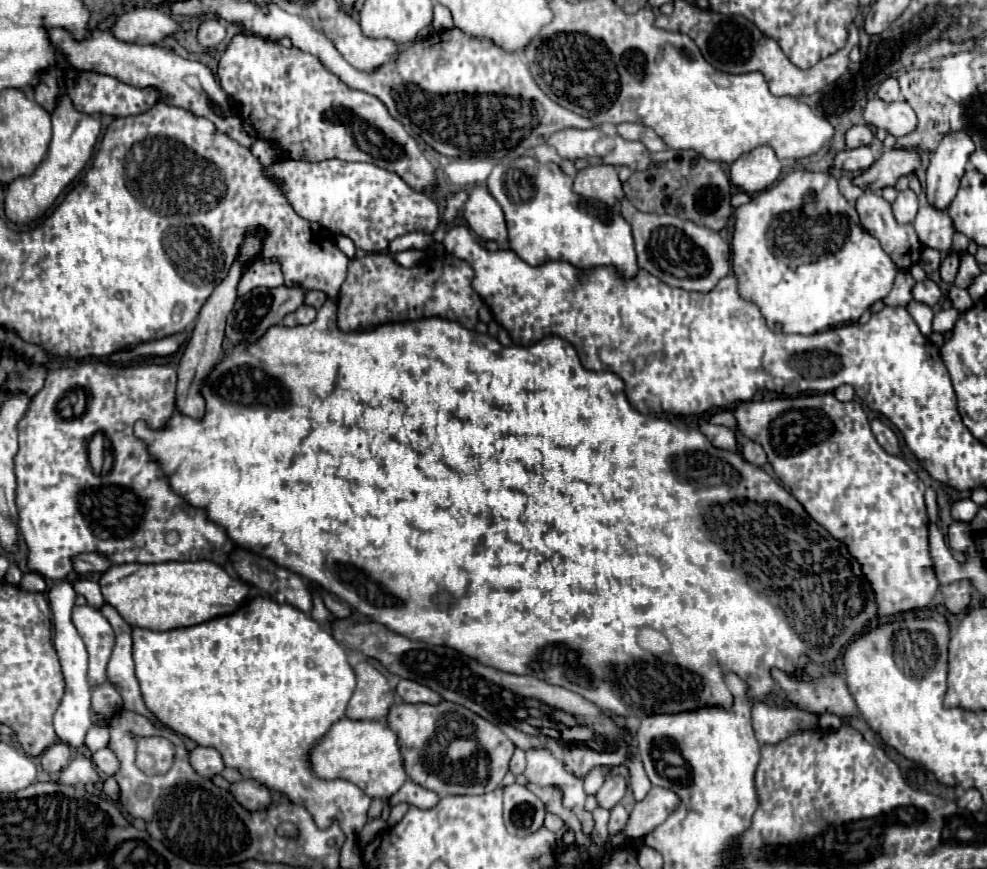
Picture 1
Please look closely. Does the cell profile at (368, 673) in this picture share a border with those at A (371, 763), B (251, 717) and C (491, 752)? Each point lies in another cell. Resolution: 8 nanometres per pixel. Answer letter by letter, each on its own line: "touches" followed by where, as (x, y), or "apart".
A: touches (363, 720)
B: touches (353, 689)
C: touches (388, 710)

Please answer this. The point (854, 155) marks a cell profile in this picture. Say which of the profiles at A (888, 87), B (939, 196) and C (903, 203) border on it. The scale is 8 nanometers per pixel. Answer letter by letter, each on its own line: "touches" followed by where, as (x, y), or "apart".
A: apart
B: apart
C: apart

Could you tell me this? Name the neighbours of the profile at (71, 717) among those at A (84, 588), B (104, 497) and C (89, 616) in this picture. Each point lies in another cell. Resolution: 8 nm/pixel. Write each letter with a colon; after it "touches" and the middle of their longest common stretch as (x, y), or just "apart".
A: touches (73, 587)
B: touches (60, 580)
C: touches (83, 644)

